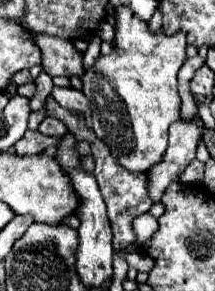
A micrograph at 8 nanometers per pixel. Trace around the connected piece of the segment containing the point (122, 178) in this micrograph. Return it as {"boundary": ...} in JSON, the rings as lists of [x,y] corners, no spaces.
{"boundary":[[[99,139],[91,143],[91,149],[93,149],[93,159],[95,159],[93,175],[99,183],[103,199],[107,203],[107,215],[109,215],[109,221],[113,227],[113,247],[115,247],[115,251],[119,251],[119,249],[123,249],[125,237],[133,237],[133,229],[129,225],[129,215],[143,215],[145,207],[153,205],[151,197],[147,193],[147,185],[145,185],[147,175],[145,173],[129,173],[129,171],[121,169],[117,159],[111,157],[109,147]]]}

